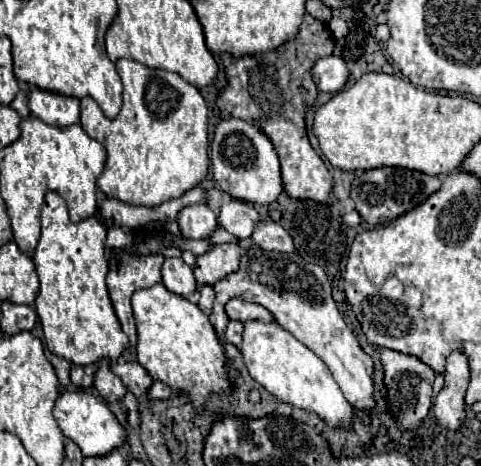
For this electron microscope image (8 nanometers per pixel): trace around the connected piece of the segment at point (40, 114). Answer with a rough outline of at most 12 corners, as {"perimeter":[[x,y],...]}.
{"perimeter":[[31,88],[31,114],[49,126],[79,122],[79,100]]}

